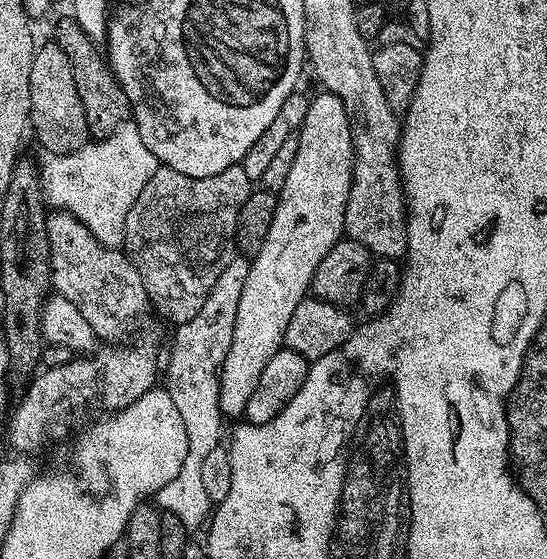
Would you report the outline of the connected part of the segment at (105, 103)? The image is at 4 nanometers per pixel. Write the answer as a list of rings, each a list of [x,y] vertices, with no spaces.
[[[66,17],[55,27],[54,42],[69,57],[69,65],[73,65],[73,81],[77,81],[77,93],[81,93],[81,105],[85,105],[85,121],[87,134],[92,140],[99,140],[116,133],[121,125],[132,122],[131,102],[125,97],[123,87],[115,79],[104,54],[97,48],[96,40],[89,38],[85,29],[73,17]]]

